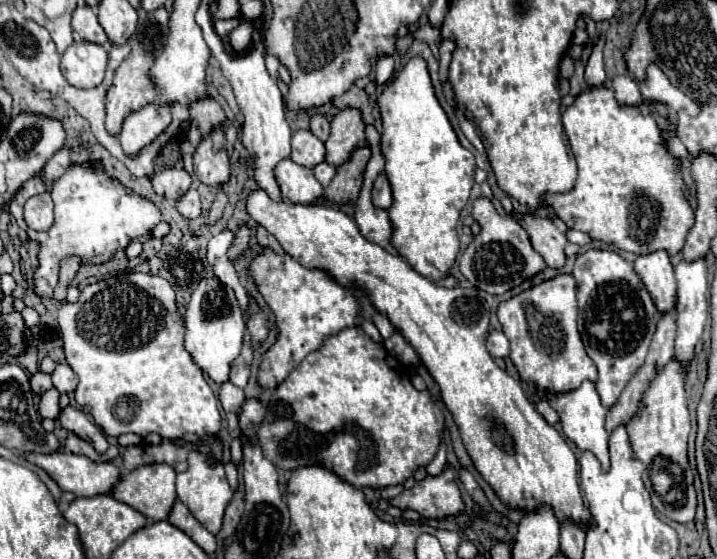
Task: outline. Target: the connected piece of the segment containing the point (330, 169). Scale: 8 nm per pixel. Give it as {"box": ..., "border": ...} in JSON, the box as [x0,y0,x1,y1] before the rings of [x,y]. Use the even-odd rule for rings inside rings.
{"box":[314,162,336,188],"border":[[[322,162],[322,164],[318,164],[316,168],[314,168],[314,176],[318,178],[318,182],[326,188],[326,184],[330,184],[330,180],[334,178],[334,172],[336,172],[336,168],[332,166],[332,164],[326,164],[326,162]]]}

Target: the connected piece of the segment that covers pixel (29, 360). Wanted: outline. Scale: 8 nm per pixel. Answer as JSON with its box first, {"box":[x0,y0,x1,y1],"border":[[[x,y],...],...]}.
{"box":[16,330,40,374],"border":[[[26,330],[26,338],[28,338],[28,348],[26,348],[26,354],[16,358],[16,362],[26,368],[30,374],[36,374],[40,368],[38,368],[38,362],[36,362],[36,348],[32,346],[32,340],[30,340],[30,332]]]}

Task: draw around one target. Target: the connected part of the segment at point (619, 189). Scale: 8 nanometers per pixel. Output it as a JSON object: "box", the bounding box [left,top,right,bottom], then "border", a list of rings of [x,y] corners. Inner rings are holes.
{"box":[546,86,694,256],"border":[[[598,86],[580,92],[574,104],[568,106],[562,114],[562,122],[578,162],[578,180],[570,192],[546,196],[546,204],[554,208],[558,218],[568,228],[586,232],[594,240],[600,240],[618,250],[634,252],[636,256],[656,250],[666,250],[670,256],[678,254],[686,244],[686,232],[690,232],[694,226],[694,210],[682,194],[682,176],[674,156],[666,150],[654,118],[642,114],[638,108],[620,108],[610,88]]]}

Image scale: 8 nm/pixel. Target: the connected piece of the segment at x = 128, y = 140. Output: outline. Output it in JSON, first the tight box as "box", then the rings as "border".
{"box":[118,104,170,156],"border":[[[148,104],[138,112],[132,112],[122,126],[118,136],[126,156],[138,156],[146,144],[152,144],[170,126],[170,106]]]}

